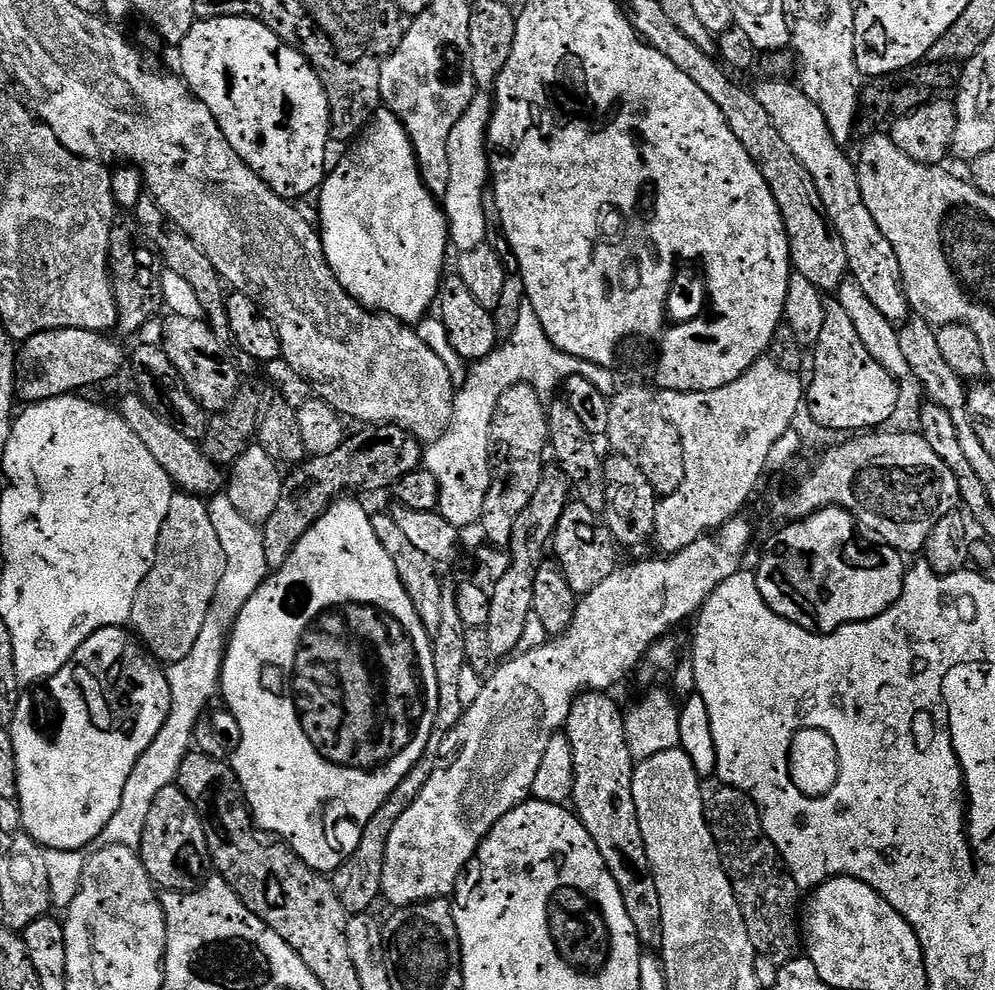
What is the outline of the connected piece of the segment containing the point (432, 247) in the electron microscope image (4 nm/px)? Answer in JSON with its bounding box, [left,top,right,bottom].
[318,106,450,325]

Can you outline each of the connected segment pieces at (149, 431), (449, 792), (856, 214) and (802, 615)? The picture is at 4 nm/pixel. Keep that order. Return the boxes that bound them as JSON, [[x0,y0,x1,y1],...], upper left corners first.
[[118,394,226,498],[382,515,752,908],[754,80,910,326],[755,506,906,632]]

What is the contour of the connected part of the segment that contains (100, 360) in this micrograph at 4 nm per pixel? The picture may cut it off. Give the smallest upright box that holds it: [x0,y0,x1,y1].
[16,328,126,404]

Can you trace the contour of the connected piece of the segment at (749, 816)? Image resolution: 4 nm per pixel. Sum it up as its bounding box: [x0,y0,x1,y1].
[702,778,802,965]

